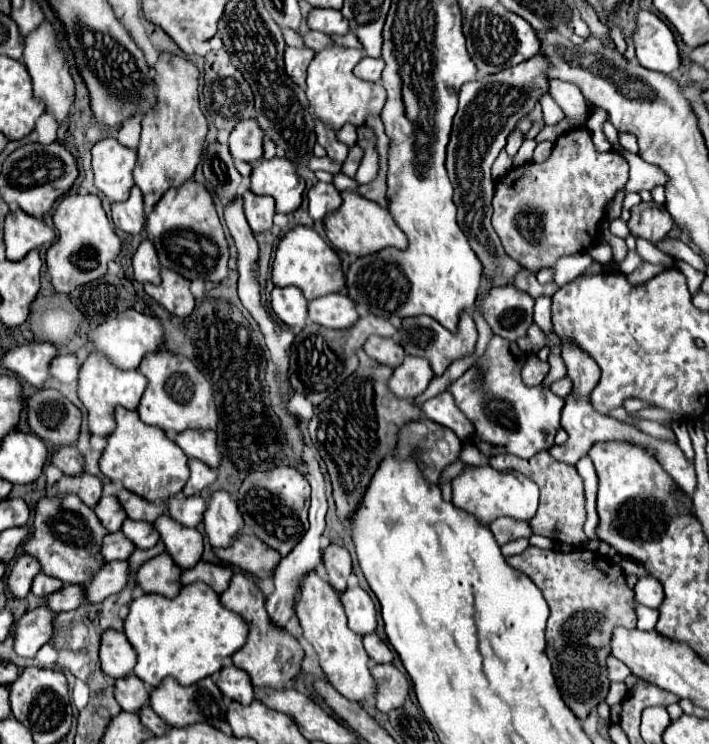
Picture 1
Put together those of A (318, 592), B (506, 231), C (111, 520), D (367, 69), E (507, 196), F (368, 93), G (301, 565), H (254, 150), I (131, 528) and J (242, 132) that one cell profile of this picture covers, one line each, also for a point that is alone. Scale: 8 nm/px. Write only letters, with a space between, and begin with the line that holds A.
A
B E
C
D
F
G
H J
I

